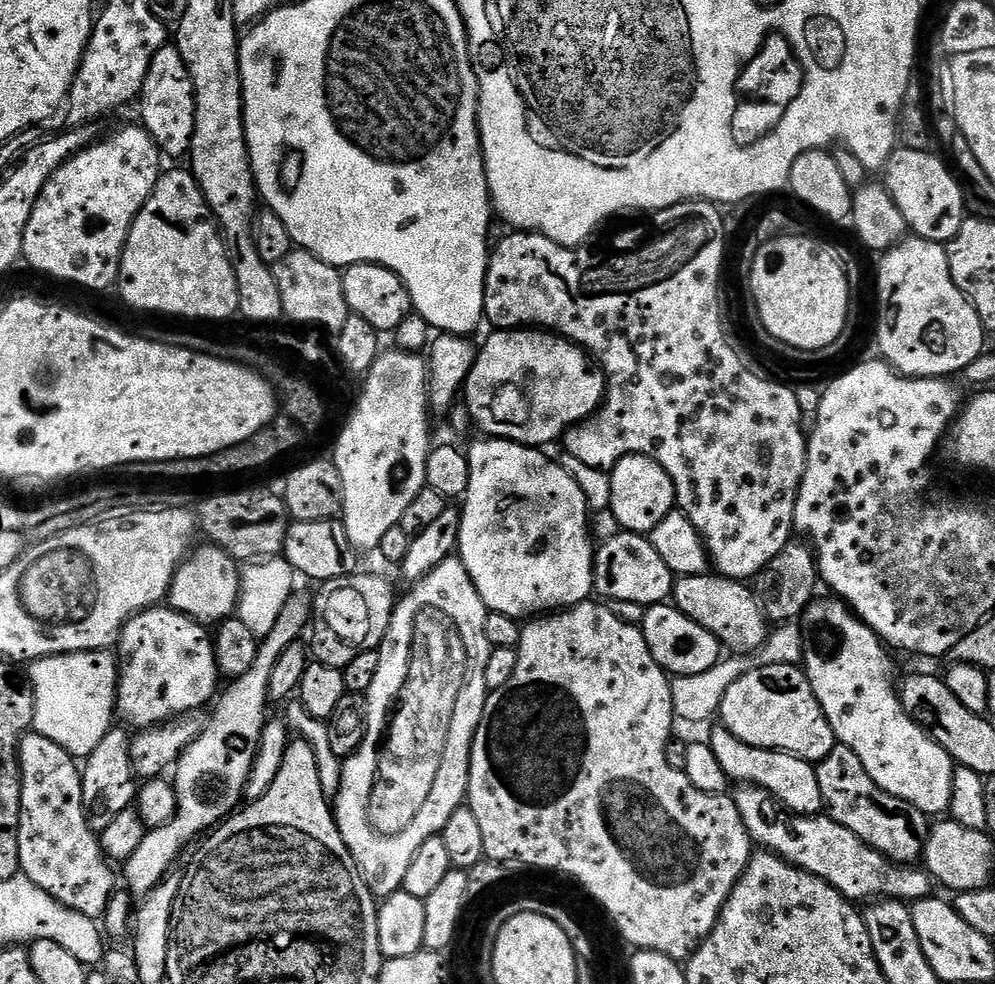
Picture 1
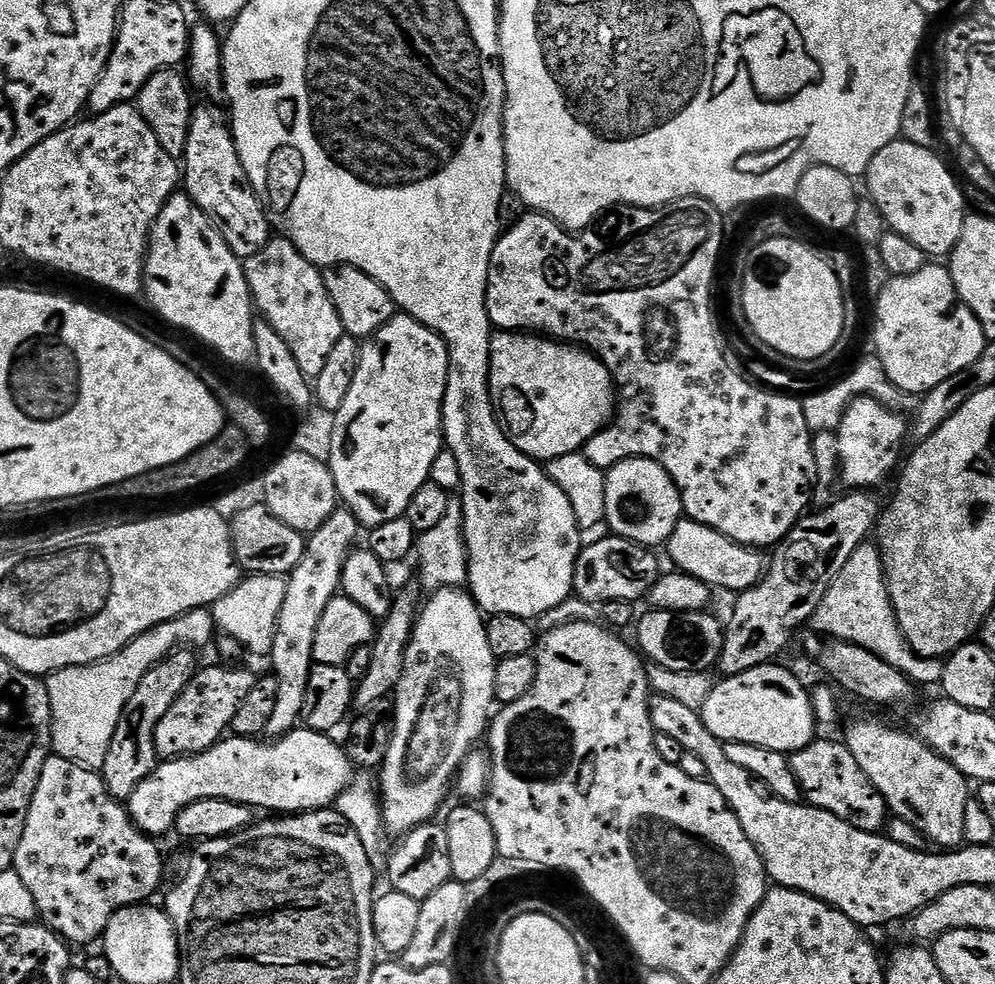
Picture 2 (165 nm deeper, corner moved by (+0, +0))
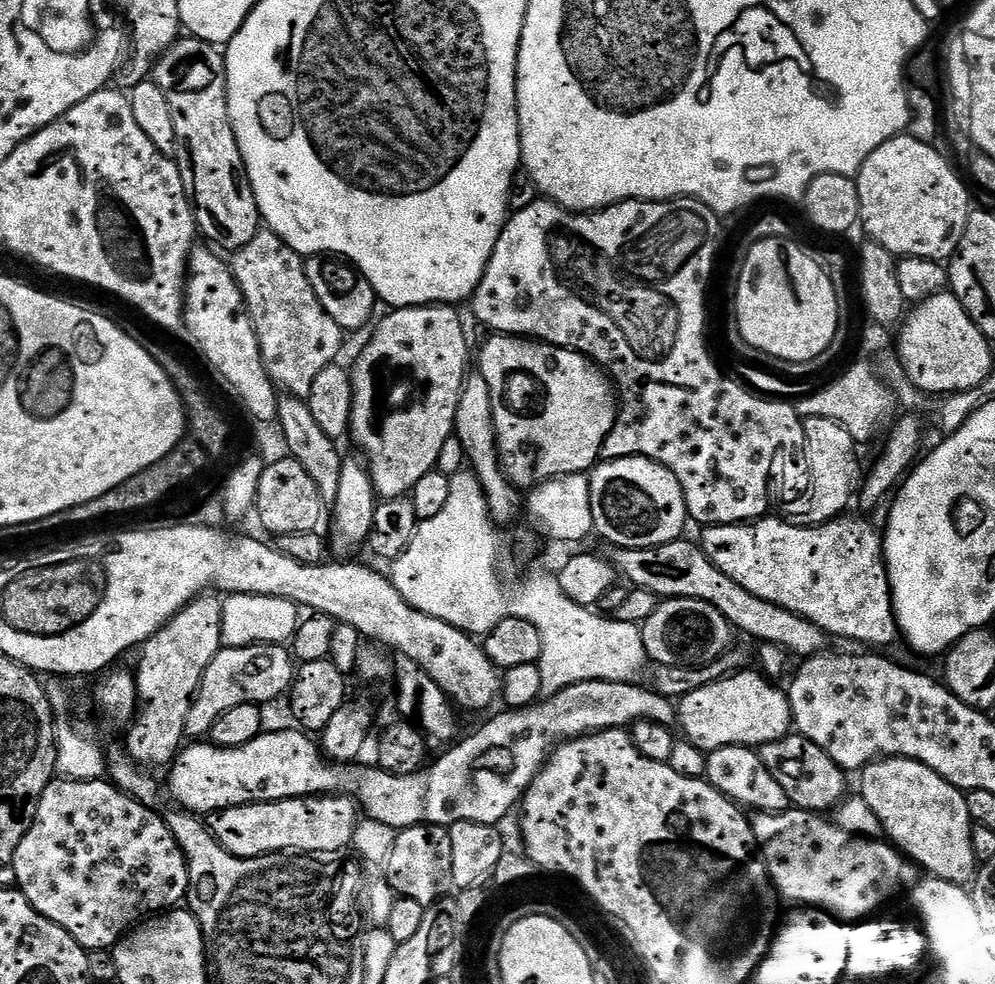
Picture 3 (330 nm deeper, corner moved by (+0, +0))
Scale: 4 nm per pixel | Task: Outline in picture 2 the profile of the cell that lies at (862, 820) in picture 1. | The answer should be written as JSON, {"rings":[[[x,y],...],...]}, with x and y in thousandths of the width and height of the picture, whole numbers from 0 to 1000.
{"rings":[[[821,750],[814,758],[795,765],[798,791],[802,791],[807,812],[818,821],[825,821],[838,831],[846,831],[854,839],[867,846],[883,847],[894,832],[892,816],[888,809],[870,791],[866,778],[858,774],[851,755]]]}

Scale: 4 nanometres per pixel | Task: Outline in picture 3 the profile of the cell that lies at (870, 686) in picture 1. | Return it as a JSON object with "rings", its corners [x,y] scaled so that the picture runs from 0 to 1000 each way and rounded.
{"rings":[[[882,772],[863,786],[863,808],[886,835],[888,850],[934,891],[970,900],[978,897],[983,875],[977,855],[973,810],[947,787],[922,772]]]}

